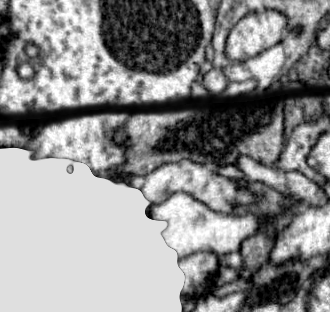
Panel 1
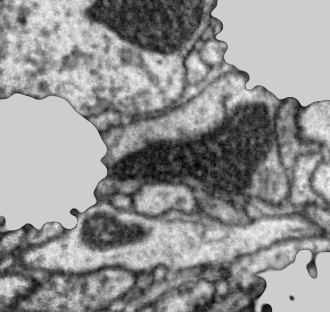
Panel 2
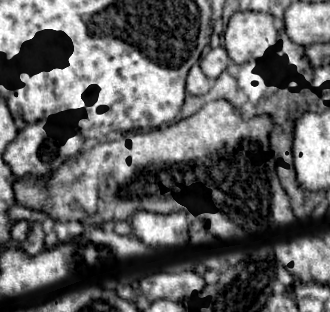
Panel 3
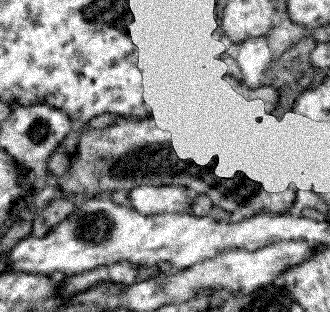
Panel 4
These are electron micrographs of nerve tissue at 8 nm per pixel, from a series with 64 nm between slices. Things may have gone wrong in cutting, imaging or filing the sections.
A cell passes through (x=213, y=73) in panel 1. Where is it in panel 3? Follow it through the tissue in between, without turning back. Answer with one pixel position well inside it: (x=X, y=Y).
(x=214, y=65)

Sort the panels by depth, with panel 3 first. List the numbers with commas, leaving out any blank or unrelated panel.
3, 4, 2, 1

